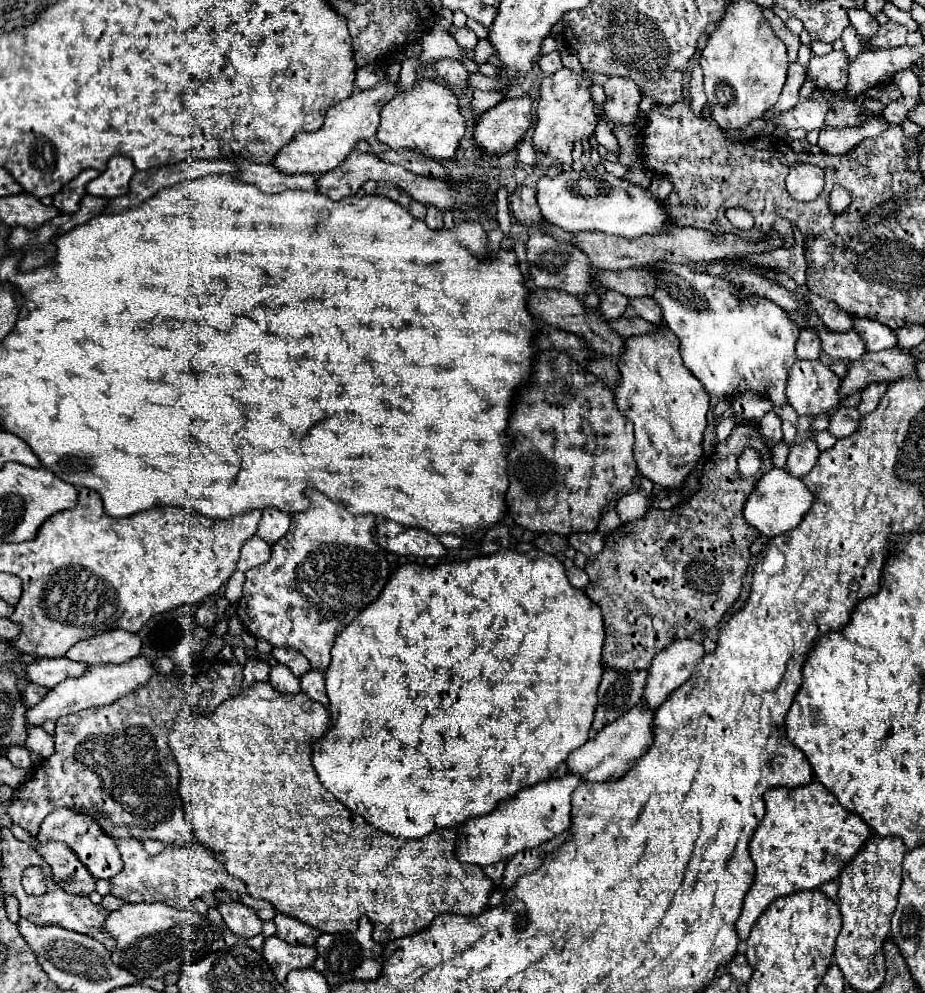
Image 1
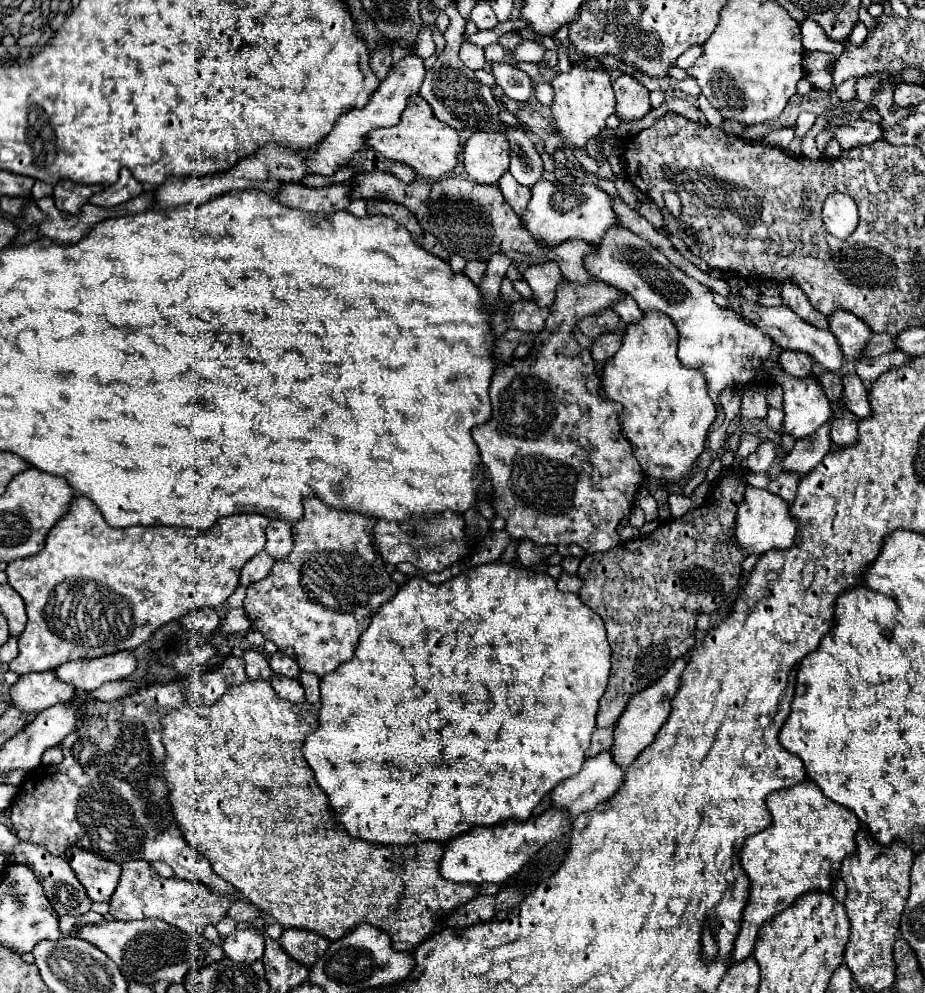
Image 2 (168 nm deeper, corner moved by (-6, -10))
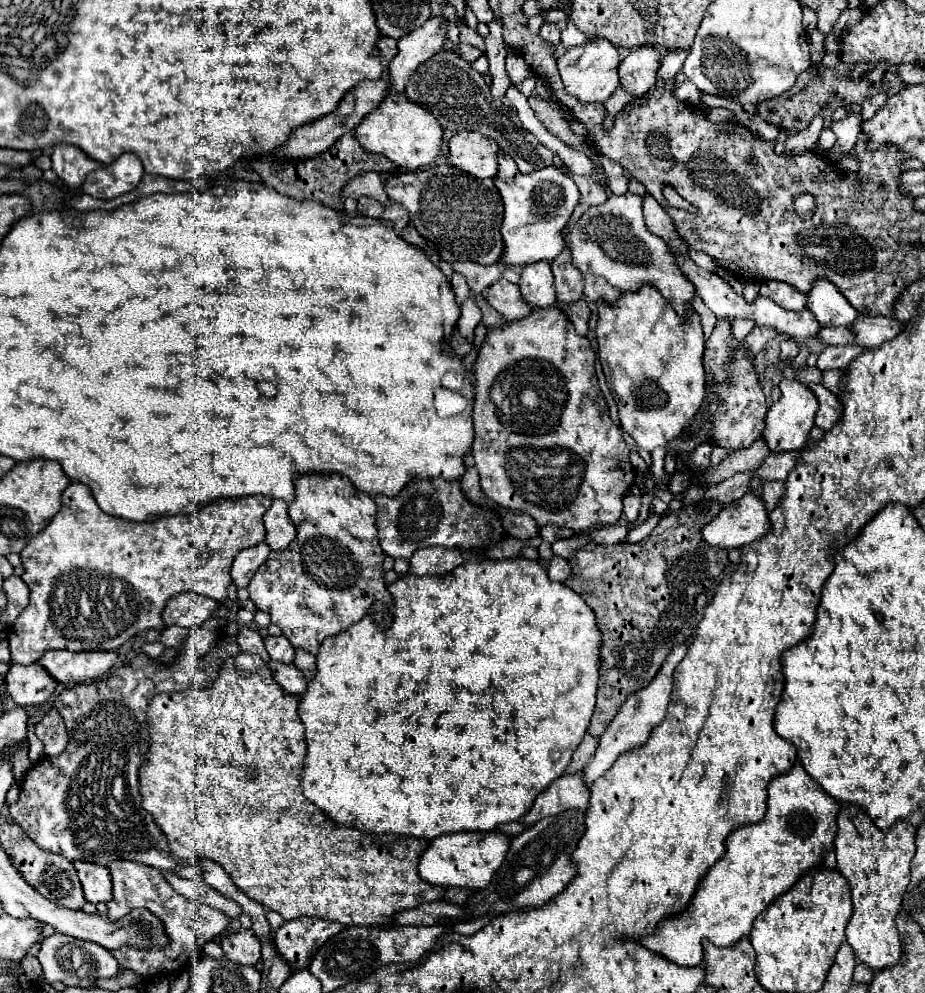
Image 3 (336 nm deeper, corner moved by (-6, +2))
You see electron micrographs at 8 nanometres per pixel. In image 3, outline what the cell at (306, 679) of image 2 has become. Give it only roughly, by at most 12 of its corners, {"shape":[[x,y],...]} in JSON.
{"shape":[[296,649],[294,665],[310,683],[316,675],[316,657]]}

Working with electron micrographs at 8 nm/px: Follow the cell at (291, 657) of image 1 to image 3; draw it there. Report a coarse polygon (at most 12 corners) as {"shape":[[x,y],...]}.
{"shape":[[284,635],[266,637],[270,659],[294,661],[294,647]]}

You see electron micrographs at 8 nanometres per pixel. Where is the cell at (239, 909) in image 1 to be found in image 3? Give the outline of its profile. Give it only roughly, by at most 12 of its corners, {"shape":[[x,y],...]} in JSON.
{"shape":[[240,929],[220,941],[224,955],[242,965],[256,965],[260,939]]}

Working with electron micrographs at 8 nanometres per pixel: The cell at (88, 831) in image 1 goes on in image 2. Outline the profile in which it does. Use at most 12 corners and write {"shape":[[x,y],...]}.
{"shape":[[80,847],[66,861],[92,901],[110,901],[116,863]]}

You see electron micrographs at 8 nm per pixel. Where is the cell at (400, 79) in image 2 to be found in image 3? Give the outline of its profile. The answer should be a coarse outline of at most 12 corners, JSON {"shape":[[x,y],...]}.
{"shape":[[442,17],[398,39],[388,65],[392,91],[402,93],[412,71],[444,47]]}

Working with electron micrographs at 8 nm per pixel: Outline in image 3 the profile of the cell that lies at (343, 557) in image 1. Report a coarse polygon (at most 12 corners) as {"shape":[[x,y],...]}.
{"shape":[[300,475],[248,593],[296,649],[388,601],[376,503]]}

